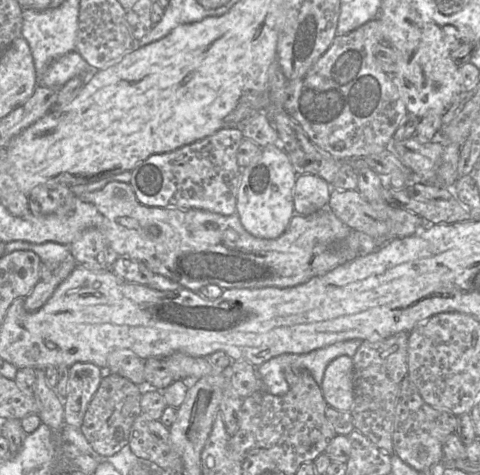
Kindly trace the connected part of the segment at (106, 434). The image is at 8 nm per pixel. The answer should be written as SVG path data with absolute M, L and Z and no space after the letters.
M104 372L99 388L91 399L79 428L97 454L110 457L128 445L131 427L141 414L142 393L143 388L129 379Z

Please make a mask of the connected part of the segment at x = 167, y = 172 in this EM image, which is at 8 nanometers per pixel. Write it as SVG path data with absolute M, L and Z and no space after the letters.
M223 128L199 141L174 151L149 156L131 170L131 185L137 200L146 206L163 208L195 208L230 216L236 213L237 193L242 168L237 162L237 151L243 133L237 128Z

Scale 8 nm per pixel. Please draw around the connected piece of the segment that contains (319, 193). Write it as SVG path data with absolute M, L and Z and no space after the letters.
M298 175L293 190L295 214L310 215L327 207L331 189L331 185L319 176Z

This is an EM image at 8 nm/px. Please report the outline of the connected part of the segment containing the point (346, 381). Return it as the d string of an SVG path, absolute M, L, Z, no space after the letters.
M341 355L327 366L321 390L328 406L350 411L354 401L353 360Z

